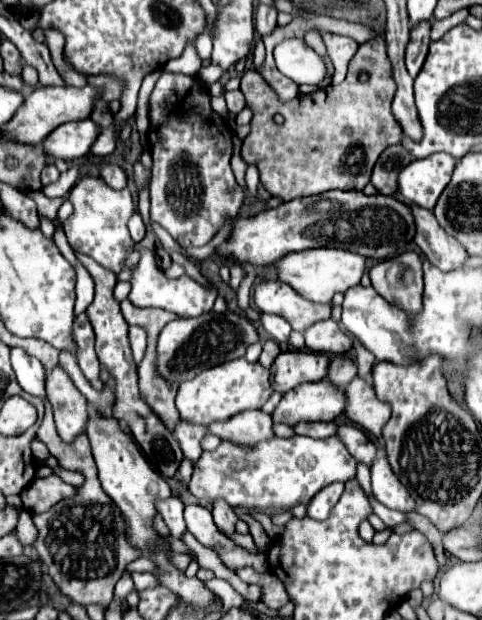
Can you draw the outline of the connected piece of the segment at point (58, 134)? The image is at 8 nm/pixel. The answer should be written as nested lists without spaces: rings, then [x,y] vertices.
[[[91,119],[65,123],[53,129],[49,137],[45,137],[43,149],[55,159],[75,161],[89,153],[97,135],[99,135],[99,125]]]

